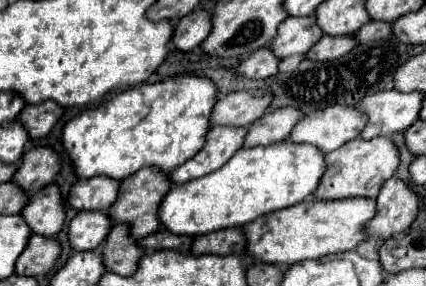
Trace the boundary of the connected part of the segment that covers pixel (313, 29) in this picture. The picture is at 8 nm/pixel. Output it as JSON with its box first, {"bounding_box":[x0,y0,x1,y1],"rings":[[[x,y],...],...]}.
{"bounding_box":[267,17,323,59],"rings":[[[287,17],[267,47],[279,59],[289,55],[305,55],[321,39],[321,35],[323,33],[315,25],[315,17]]]}

